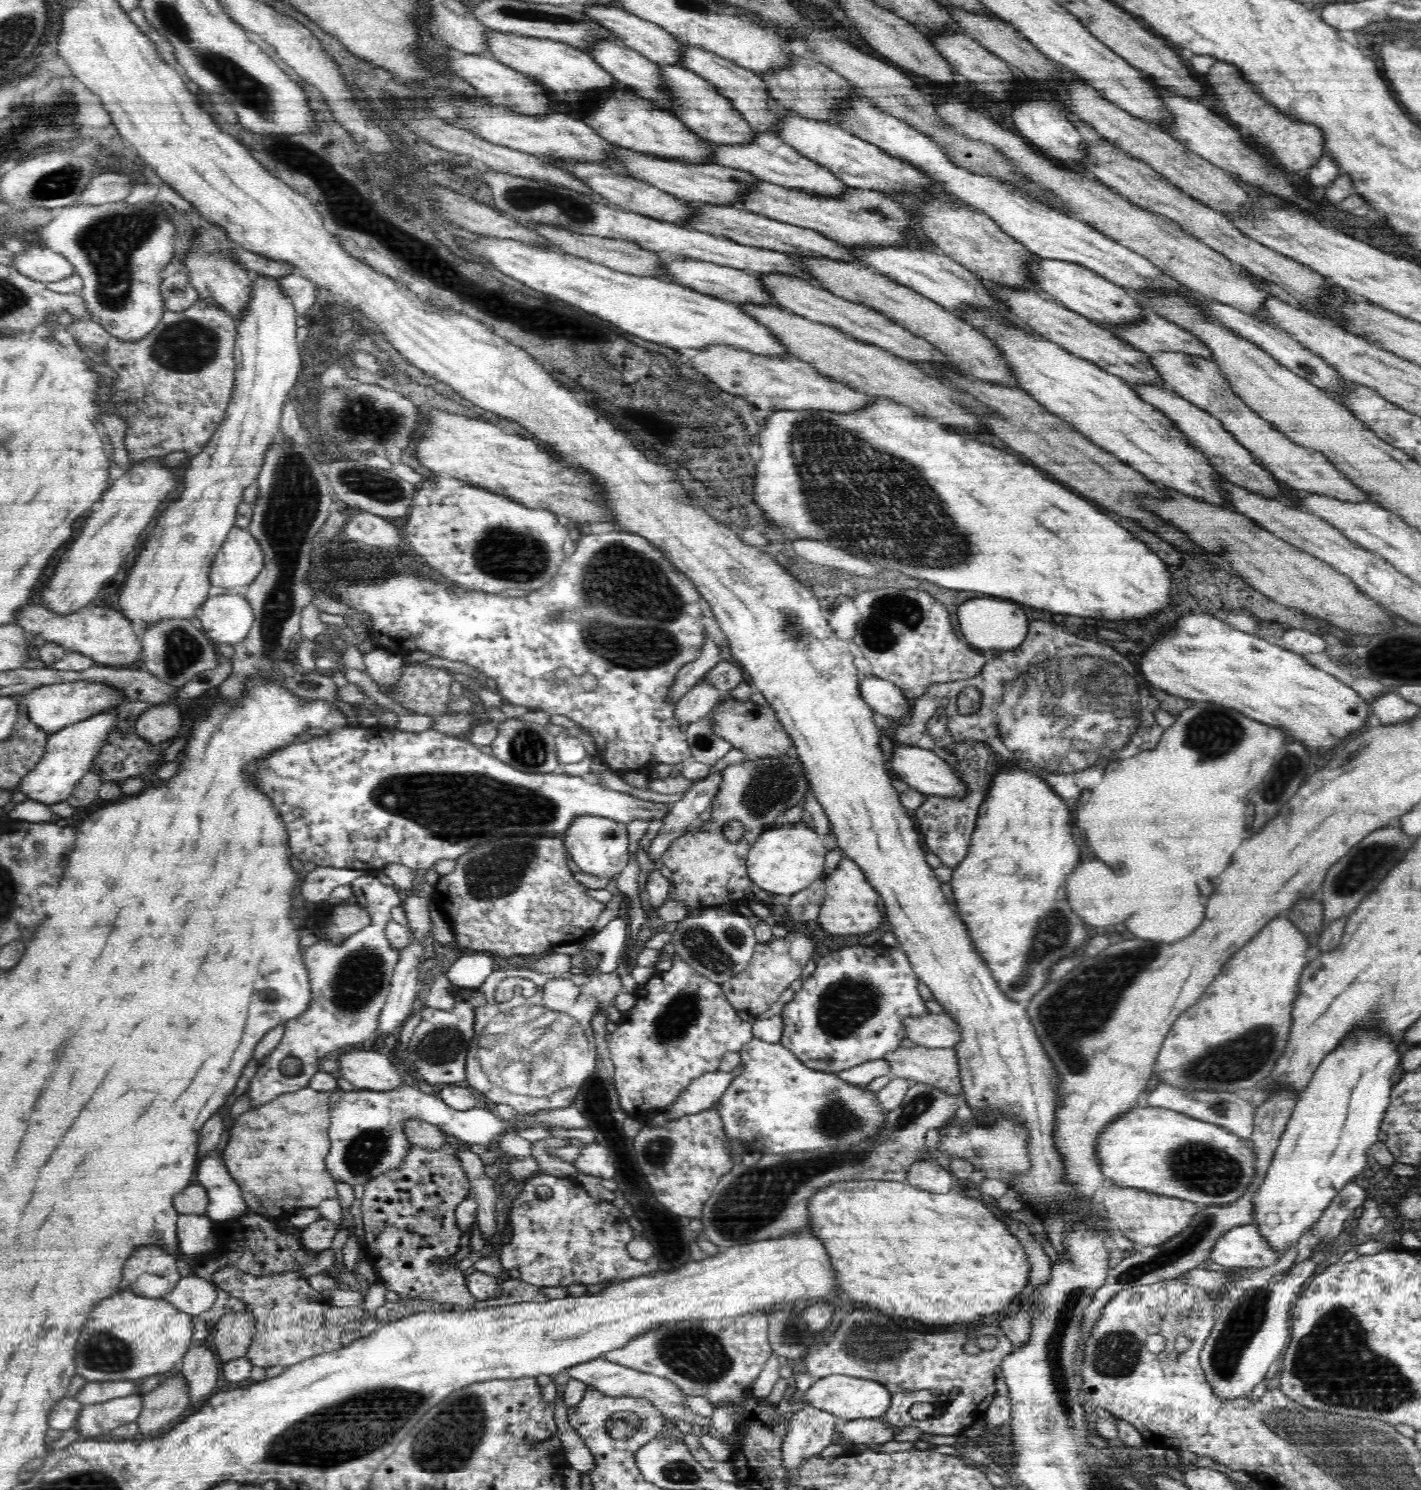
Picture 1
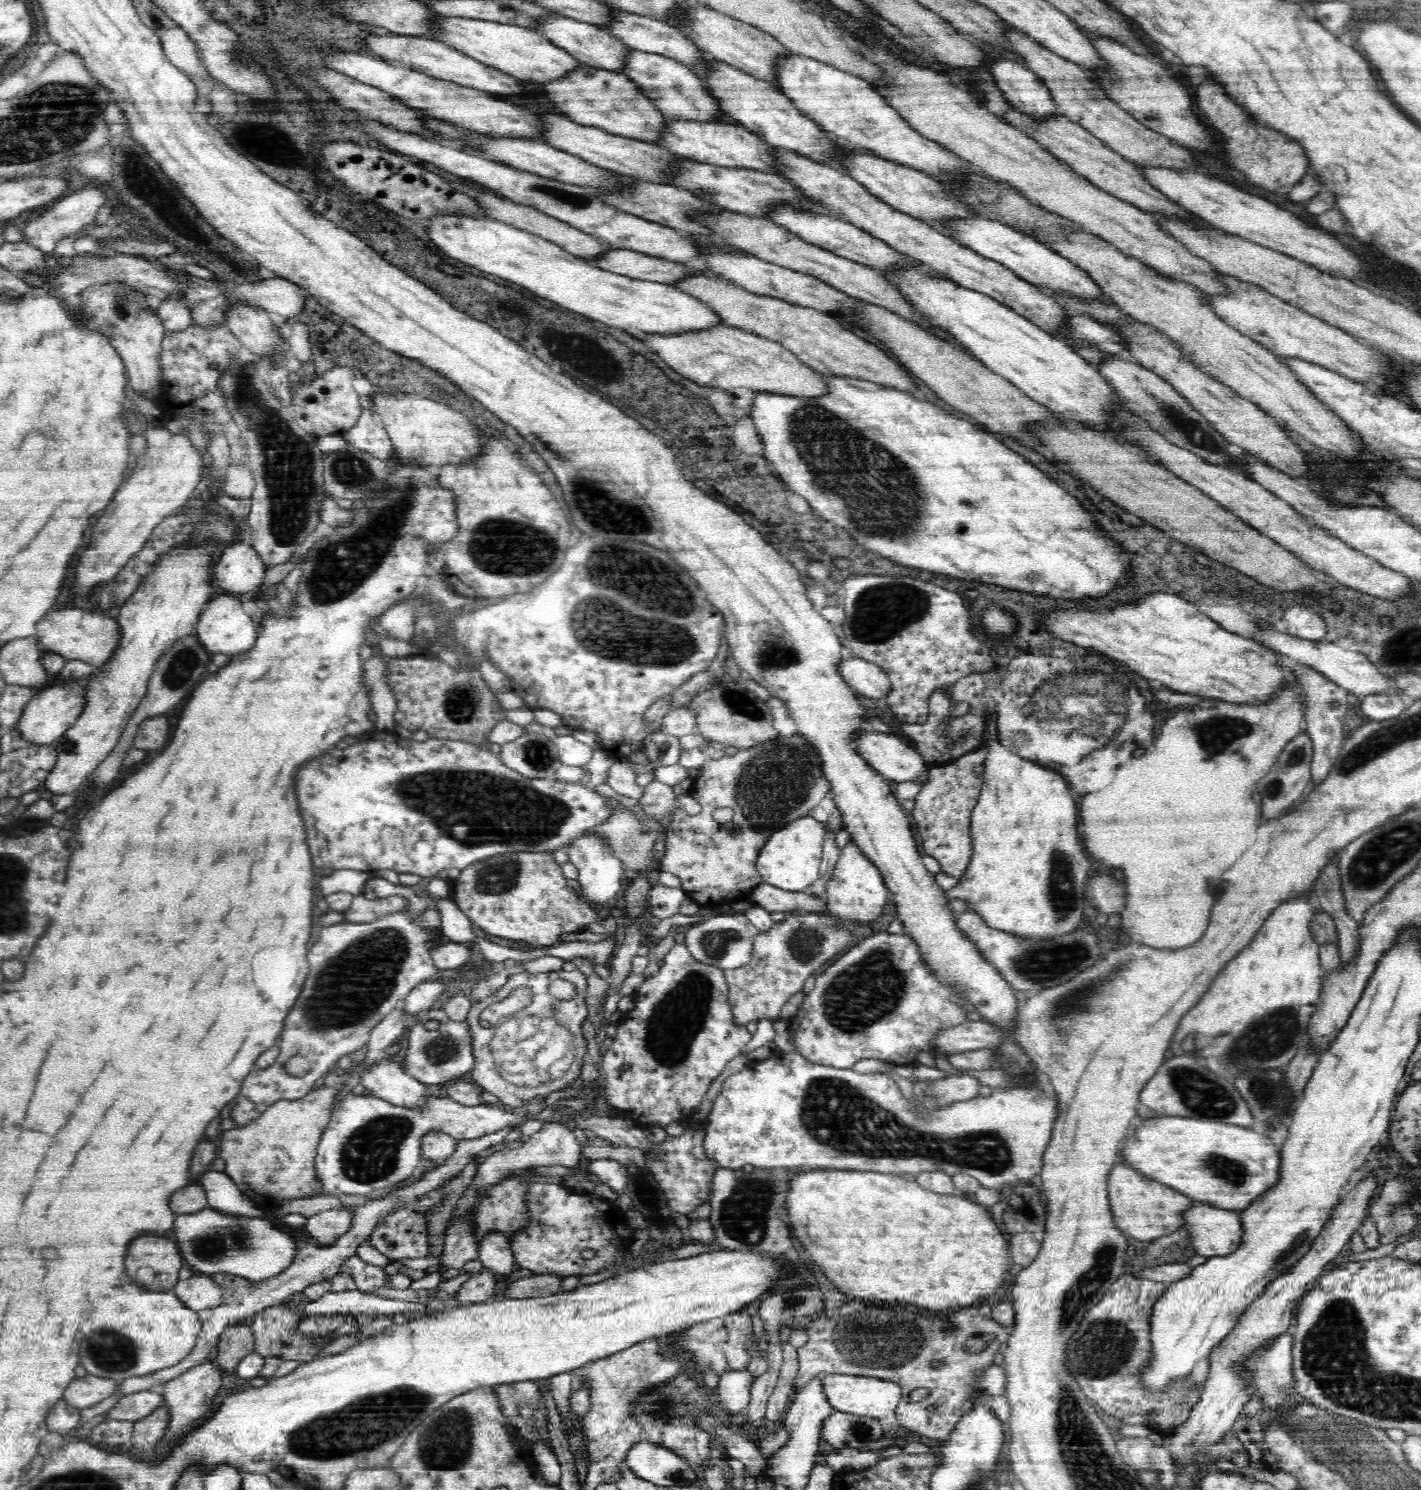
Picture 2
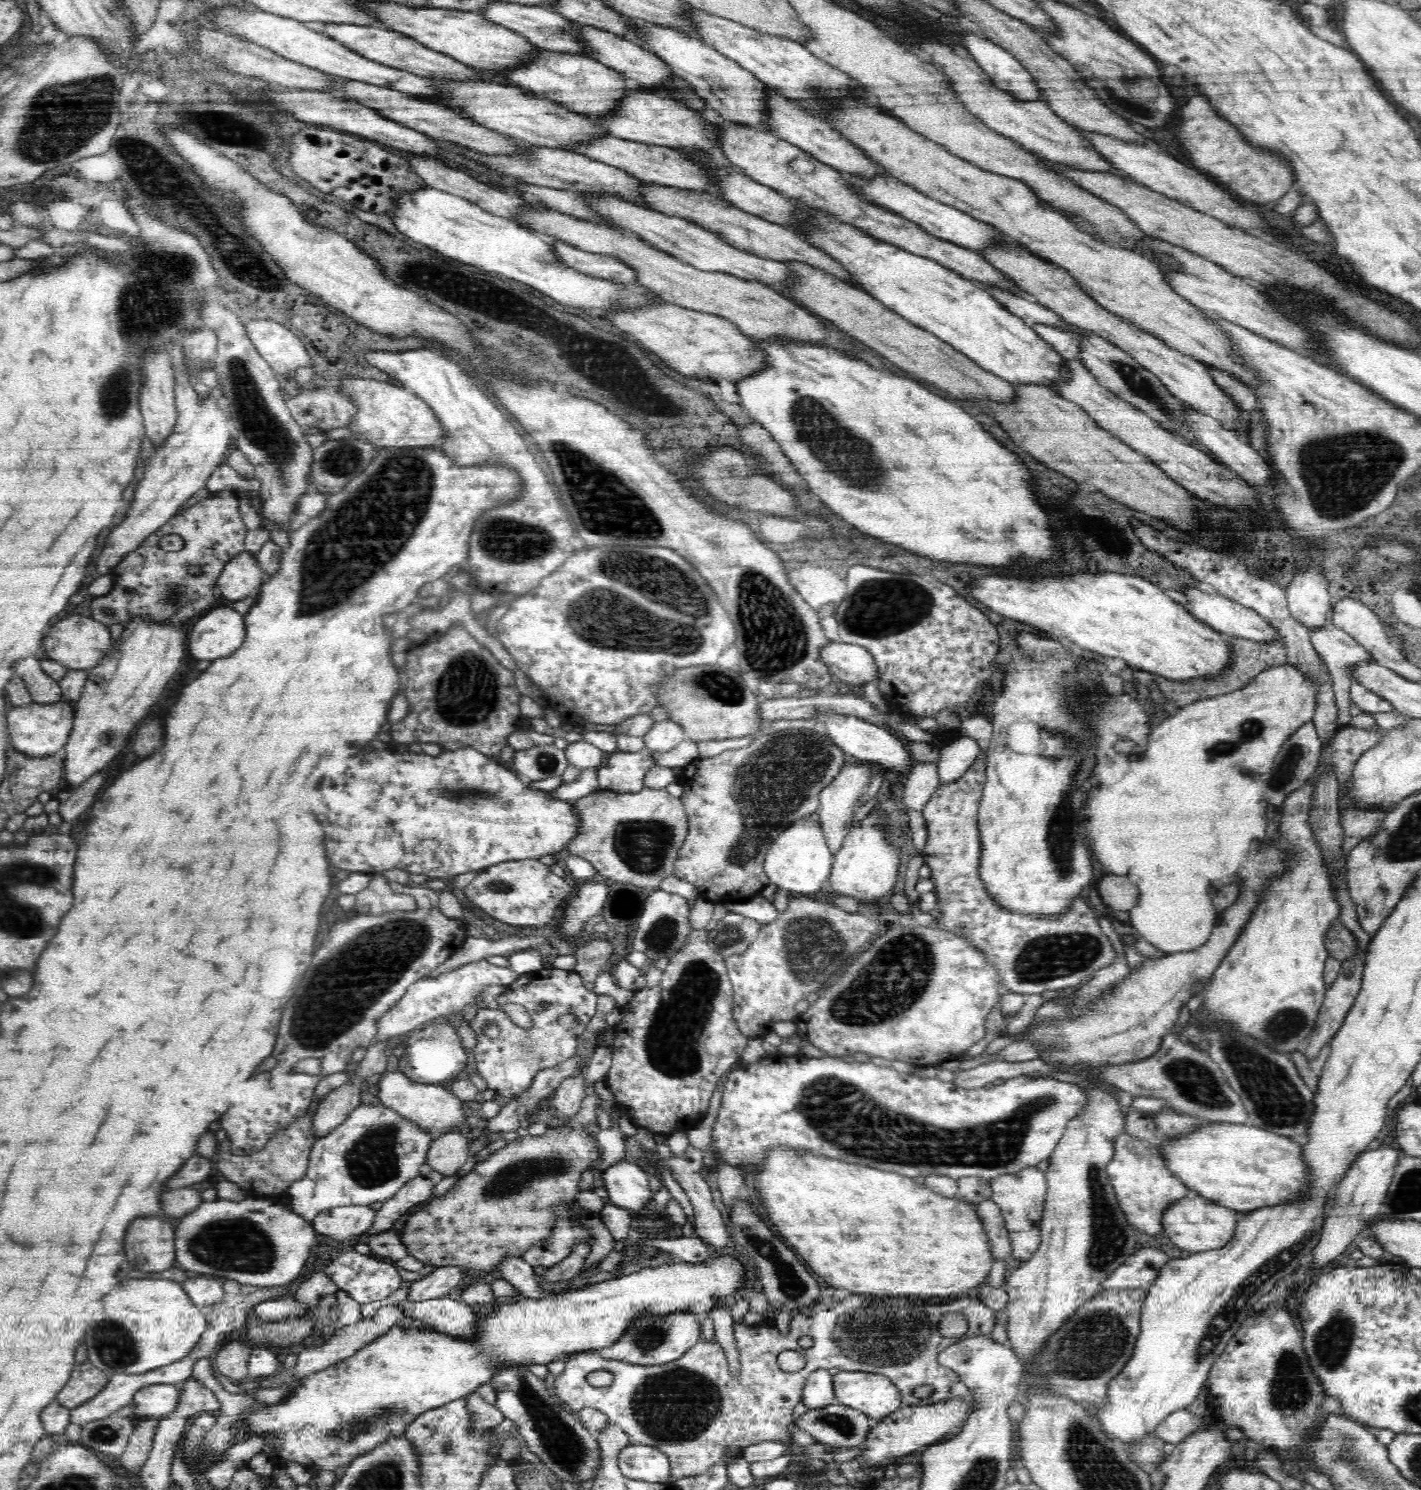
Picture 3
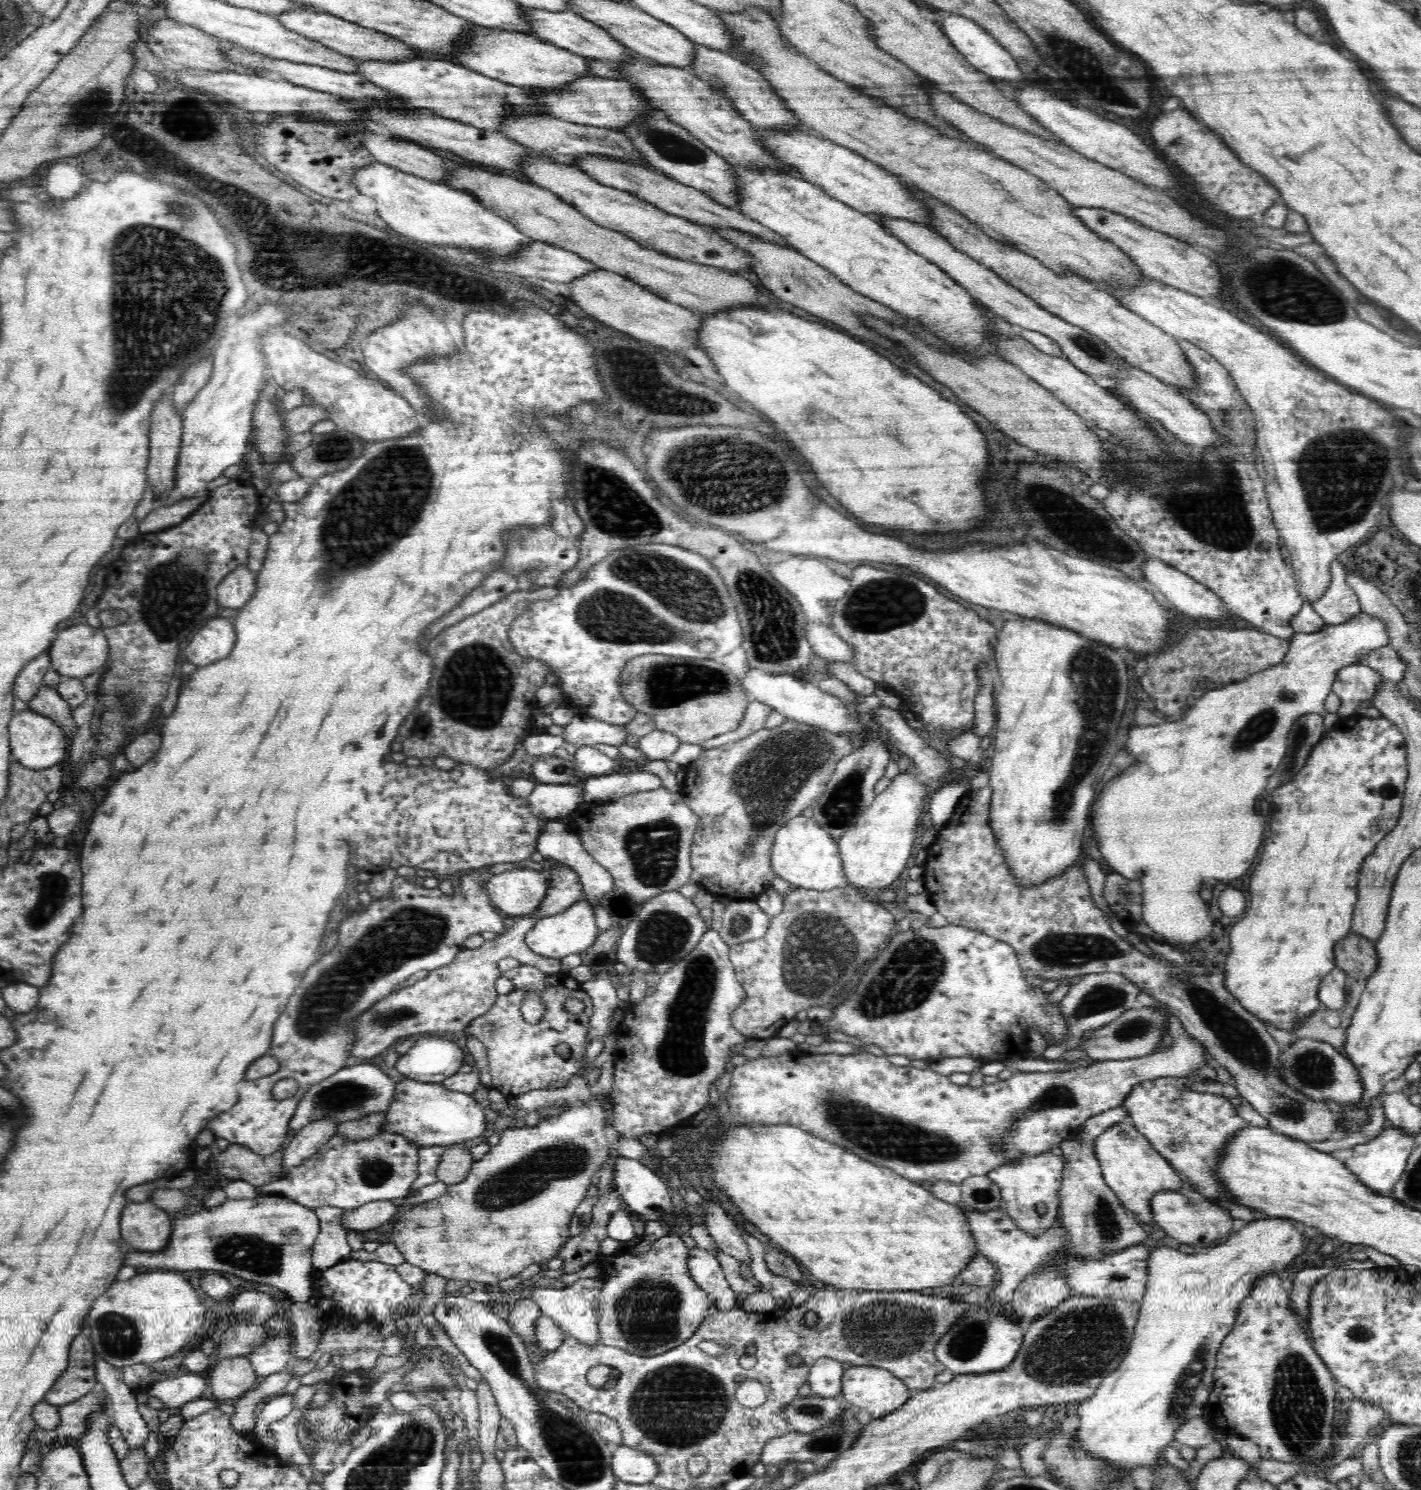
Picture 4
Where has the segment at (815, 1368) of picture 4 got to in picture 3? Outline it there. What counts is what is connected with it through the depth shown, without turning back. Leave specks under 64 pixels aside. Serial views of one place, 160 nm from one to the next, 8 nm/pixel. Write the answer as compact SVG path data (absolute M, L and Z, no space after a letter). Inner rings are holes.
M818 1370L810 1373L803 1388L801 1400L807 1409L826 1408L836 1402L831 1377L832 1370Z

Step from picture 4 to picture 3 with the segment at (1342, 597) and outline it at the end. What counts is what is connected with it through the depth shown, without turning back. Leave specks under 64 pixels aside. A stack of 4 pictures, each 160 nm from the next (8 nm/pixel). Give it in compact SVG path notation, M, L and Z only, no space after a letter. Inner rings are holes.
M1344 597L1332 607L1329 624L1352 635L1362 647L1376 646L1376 642L1387 639L1378 616L1362 601Z

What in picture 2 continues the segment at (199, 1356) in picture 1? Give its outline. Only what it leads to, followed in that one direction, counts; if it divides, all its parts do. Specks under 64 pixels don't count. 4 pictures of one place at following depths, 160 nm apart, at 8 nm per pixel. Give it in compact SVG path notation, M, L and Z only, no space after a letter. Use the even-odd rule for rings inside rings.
M209 1359L166 1382L162 1393L165 1404L168 1405L169 1412L171 1413L171 1422L168 1430L165 1432L165 1436L158 1444L159 1449L168 1447L173 1442L174 1436L178 1436L180 1432L186 1430L188 1424L196 1422L208 1412L216 1392L220 1390L220 1386L223 1384L223 1375L224 1373L220 1369L216 1369Z

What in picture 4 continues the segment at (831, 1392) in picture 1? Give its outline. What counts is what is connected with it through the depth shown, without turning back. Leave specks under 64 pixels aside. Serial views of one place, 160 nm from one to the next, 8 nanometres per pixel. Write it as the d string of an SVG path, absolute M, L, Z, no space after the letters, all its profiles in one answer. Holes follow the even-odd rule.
M852 1365L844 1371L844 1376L842 1376L840 1395L842 1401L856 1409L868 1411L874 1419L901 1408L912 1395L913 1393L906 1387L904 1381L885 1368Z

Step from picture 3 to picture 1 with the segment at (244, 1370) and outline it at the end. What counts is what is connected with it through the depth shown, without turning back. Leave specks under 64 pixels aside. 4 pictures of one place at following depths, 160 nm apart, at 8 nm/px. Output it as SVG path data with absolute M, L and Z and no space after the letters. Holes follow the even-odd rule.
M250 1310L232 1312L218 1320L214 1334L216 1354L222 1363L246 1357L247 1349L256 1333L255 1320Z

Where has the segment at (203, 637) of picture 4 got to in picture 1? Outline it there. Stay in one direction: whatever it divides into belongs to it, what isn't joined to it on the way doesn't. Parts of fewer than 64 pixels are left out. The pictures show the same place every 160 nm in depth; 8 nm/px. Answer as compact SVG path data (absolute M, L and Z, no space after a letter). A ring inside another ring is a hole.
M242 591L212 595L197 611L201 630L213 645L238 645L250 634L255 616Z

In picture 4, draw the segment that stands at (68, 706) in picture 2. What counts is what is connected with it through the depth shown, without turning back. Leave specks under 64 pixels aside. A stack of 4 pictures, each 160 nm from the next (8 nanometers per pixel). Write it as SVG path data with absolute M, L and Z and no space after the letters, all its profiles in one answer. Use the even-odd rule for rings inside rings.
M30 709L16 712L9 722L9 743L12 760L16 760L26 768L42 770L58 764L66 756L66 740L63 730L48 717L44 717Z

